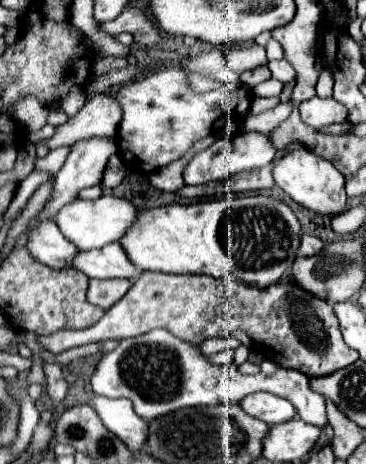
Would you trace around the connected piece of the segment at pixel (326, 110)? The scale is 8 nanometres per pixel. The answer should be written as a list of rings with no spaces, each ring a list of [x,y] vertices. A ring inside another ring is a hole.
[[[310,98],[306,102],[302,102],[298,106],[300,110],[300,118],[304,124],[312,126],[312,128],[322,128],[322,126],[330,126],[330,124],[338,124],[338,122],[346,122],[346,108],[336,102],[334,98]]]

